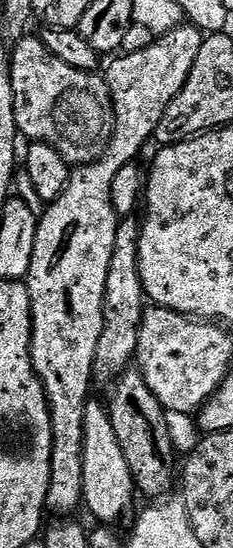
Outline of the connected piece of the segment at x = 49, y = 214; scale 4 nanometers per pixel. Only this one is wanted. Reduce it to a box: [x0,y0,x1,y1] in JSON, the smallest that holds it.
[24,23,203,515]

